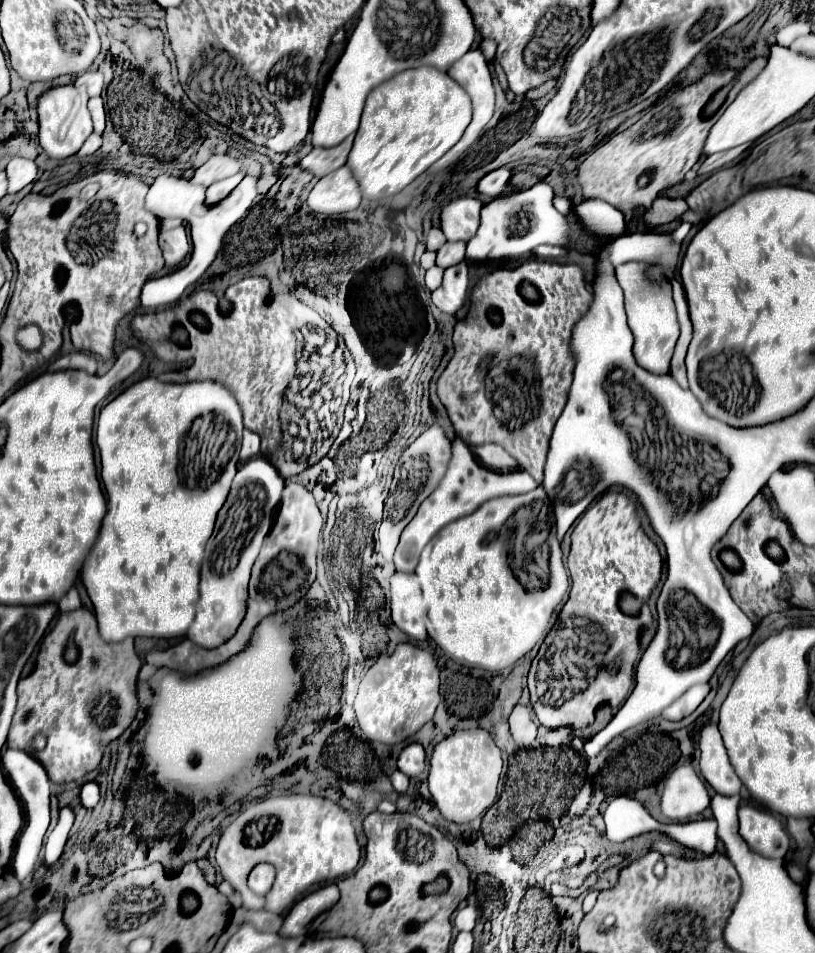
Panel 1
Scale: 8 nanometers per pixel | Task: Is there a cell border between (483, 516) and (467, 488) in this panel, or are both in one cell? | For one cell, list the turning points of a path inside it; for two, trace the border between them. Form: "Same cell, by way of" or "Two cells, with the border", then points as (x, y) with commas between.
Two cells, with the border (432, 537), (440, 529), (448, 526), (448, 523), (473, 513), (480, 505), (483, 505), (490, 499), (501, 496), (521, 495), (532, 491)

